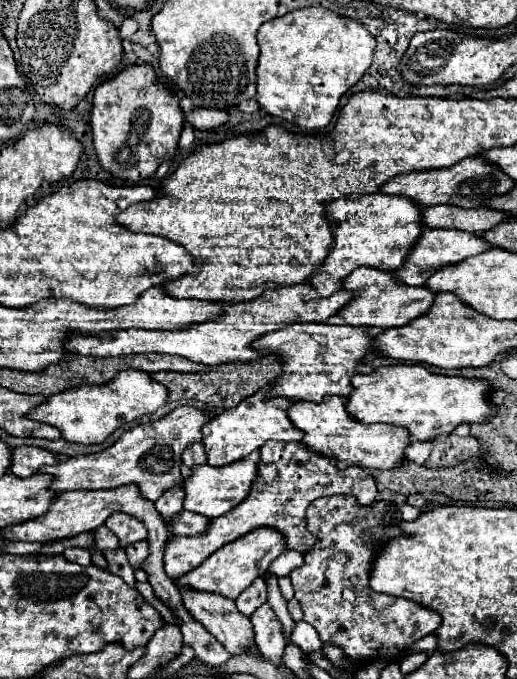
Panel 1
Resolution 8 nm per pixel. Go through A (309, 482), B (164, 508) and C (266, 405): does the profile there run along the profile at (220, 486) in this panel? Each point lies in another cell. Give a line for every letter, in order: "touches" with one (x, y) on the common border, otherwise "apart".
A: touches (248, 493)
B: touches (183, 498)
C: touches (234, 461)

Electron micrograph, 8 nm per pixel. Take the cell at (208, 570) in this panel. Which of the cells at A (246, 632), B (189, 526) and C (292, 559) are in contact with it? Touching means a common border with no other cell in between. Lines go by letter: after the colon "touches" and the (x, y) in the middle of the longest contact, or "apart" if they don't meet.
A: touches (207, 591)
B: apart
C: touches (276, 557)

